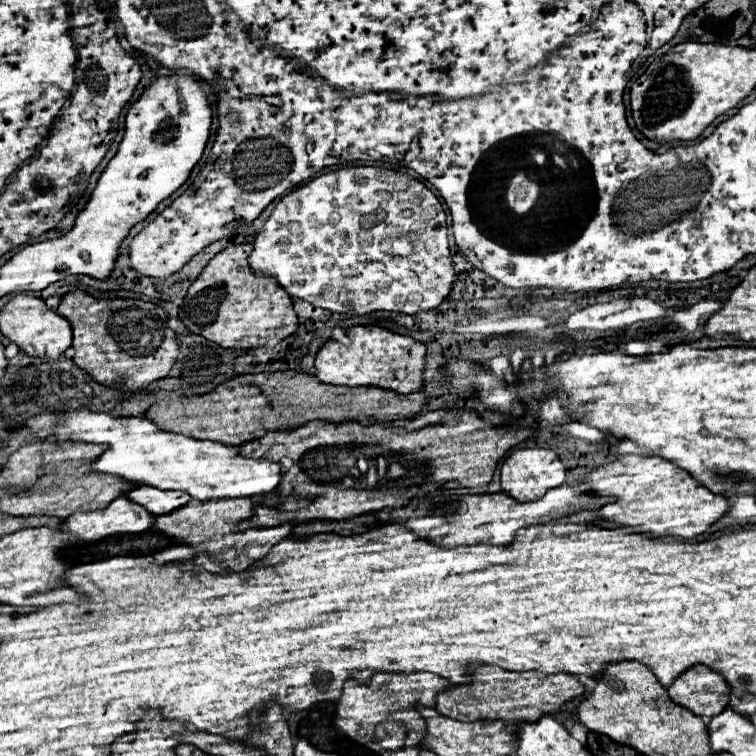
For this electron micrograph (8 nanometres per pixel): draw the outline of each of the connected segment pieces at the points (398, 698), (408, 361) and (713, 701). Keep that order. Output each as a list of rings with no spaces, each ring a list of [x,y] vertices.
[[[413,672],[413,674],[375,674],[371,684],[359,684],[355,680],[347,680],[345,688],[343,688],[343,696],[339,700],[337,712],[335,712],[335,726],[339,730],[343,730],[351,740],[359,742],[361,736],[365,736],[365,740],[373,740],[373,732],[375,726],[383,720],[389,718],[389,714],[401,712],[401,710],[411,710],[417,704],[421,706],[435,706],[435,698],[439,692],[451,688],[453,684],[447,678],[441,678],[437,674],[429,674],[429,672]]]
[[[355,326],[349,330],[349,344],[329,340],[315,358],[317,378],[325,384],[377,386],[411,394],[423,388],[425,346],[409,336],[393,334],[379,326]]]
[[[707,666],[689,668],[667,688],[667,692],[675,704],[681,704],[703,720],[711,720],[729,706],[729,684],[719,672]]]

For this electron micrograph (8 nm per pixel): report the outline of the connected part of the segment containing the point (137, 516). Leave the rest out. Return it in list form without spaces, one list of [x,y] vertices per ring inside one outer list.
[[[119,496],[105,510],[77,512],[69,516],[61,532],[77,536],[85,542],[97,542],[115,534],[139,534],[153,528],[155,516],[143,506],[129,502],[127,496]]]

